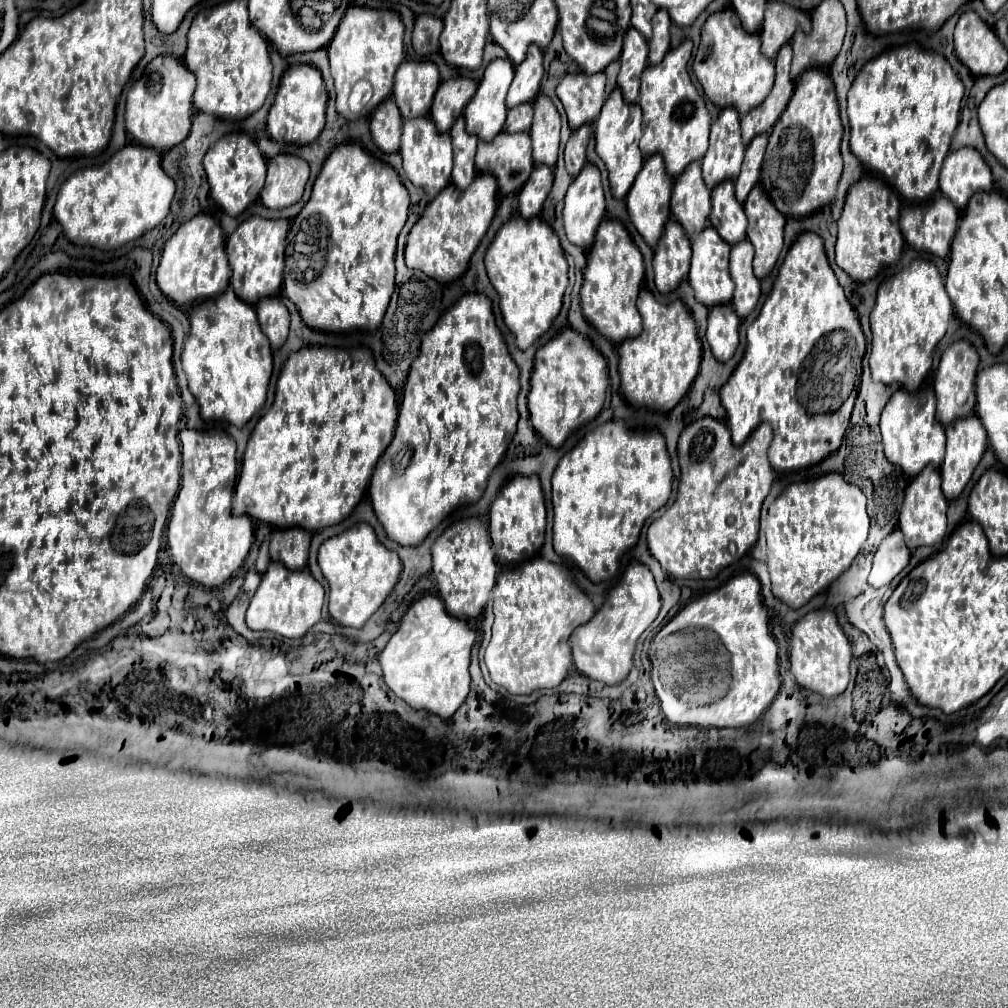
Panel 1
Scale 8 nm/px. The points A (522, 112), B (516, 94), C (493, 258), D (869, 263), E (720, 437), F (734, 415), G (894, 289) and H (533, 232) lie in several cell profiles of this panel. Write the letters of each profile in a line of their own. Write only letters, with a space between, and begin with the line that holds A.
A
B
C H
D
E
F
G

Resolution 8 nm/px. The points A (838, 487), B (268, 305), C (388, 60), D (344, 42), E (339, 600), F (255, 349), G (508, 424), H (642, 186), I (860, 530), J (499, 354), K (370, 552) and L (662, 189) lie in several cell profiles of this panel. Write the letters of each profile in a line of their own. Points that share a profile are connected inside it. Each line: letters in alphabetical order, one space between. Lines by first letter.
A I
B
C D
E K
F
G J
H L

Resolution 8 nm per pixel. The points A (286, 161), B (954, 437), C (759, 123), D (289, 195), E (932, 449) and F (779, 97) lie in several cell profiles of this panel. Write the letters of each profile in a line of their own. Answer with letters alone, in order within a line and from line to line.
A D
B
C F
E

